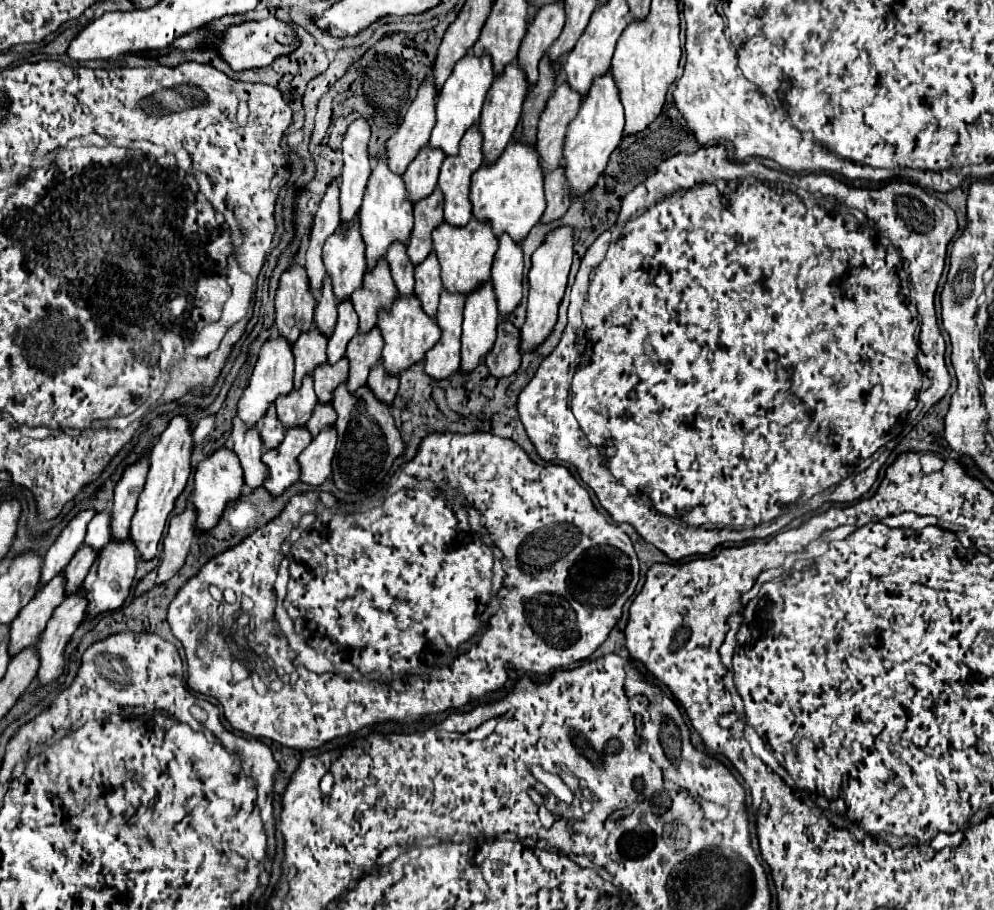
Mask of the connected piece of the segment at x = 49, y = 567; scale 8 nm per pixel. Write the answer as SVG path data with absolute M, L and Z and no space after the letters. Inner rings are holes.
M85 509L67 523L67 527L61 531L61 535L55 539L55 543L49 547L49 551L45 555L45 563L43 563L43 571L41 571L43 573L41 585L47 583L49 579L53 579L53 575L61 573L61 569L65 569L69 559L83 545L87 525L93 517L95 517L95 509Z

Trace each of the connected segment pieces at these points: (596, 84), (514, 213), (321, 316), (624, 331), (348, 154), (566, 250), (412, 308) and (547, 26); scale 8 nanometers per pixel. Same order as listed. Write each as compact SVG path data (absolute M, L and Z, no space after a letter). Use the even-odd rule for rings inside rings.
M607 71L593 79L593 87L589 89L579 109L579 115L569 125L565 137L561 165L565 167L571 195L581 195L587 191L587 187L593 187L593 183L597 183L597 177L601 175L601 171L605 171L609 155L615 151L615 147L623 137L623 127L625 127L625 115L619 97L619 87L613 79L613 73Z
M511 141L495 163L483 163L471 177L473 217L489 219L495 235L509 233L515 241L523 241L527 233L539 223L545 211L543 195L543 167L535 143Z
M325 277L317 299L317 307L315 307L315 325L319 325L321 331L331 335L335 327L335 319L337 319L337 303L333 295L333 283L329 277Z
M723 145L701 147L701 149L697 149L697 151L691 153L691 155L685 155L685 153L673 155L673 157L669 157L669 159L665 159L665 163L661 163L661 165L657 167L657 173L655 173L655 175L651 175L645 183L637 185L637 187L623 199L621 215L619 215L617 223L613 225L613 243L611 243L611 231L604 231L597 237L597 241L587 249L587 253L585 253L585 257L583 257L583 261L581 261L579 273L576 275L573 291L571 291L571 305L569 305L567 313L568 323L563 331L563 337L561 337L559 345L553 349L553 353L547 355L547 357L541 361L541 365L539 365L537 373L533 375L533 379L531 379L531 381L525 385L525 389L519 393L519 399L517 399L517 411L519 411L519 417L521 417L523 425L525 425L525 431L527 431L529 439L533 441L537 453L539 453L545 461L551 461L551 463L571 463L571 465L575 465L575 467L579 469L581 479L595 491L595 495L599 497L601 505L611 513L611 517L613 517L617 523L631 523L631 525L637 529L637 533L639 533L647 543L655 545L657 549L661 549L663 553L667 553L667 555L669 555L671 559L675 559L675 561L679 561L679 559L683 559L683 557L687 557L687 555L709 553L709 551L713 551L717 545L723 545L723 543L739 543L739 541L747 541L747 539L765 539L765 537L769 537L769 535L781 531L781 529L783 529L789 521L794 520L795 517L801 517L806 513L815 511L825 502L851 503L851 501L855 501L855 499L860 499L870 490L877 479L879 470L886 462L889 453L899 443L899 437L894 439L893 437L899 433L897 429L901 429L903 419L907 417L907 424L909 427L913 427L913 425L919 423L925 413L935 405L935 401L941 399L941 397L947 393L947 389L949 389L951 377L949 377L949 371L947 371L947 365L945 365L945 339L943 339L943 335L941 335L941 331L939 331L939 325L937 325L934 301L937 283L939 283L941 273L943 273L943 269L945 269L945 253L947 253L947 245L949 245L949 241L955 237L957 229L959 229L959 227L957 227L957 217L955 217L953 209L947 207L943 201L939 201L935 195L929 195L923 187L919 187L919 185L915 185L915 183L907 183L907 181L891 181L891 183L887 183L887 185L883 185L883 187L873 187L873 197L871 197L871 187L865 187L865 189L847 187L843 181L837 181L837 179L831 177L831 175L805 175L805 177L803 177L803 175L791 175L791 173L777 171L777 169L767 169L765 165L761 165L761 163L757 163L757 161L749 161L749 163L735 163L735 161L729 161L729 159L725 159L725 147L723 147ZM917 310L919 318L921 318L918 341L918 347L921 350L918 352L918 355L917 343L915 343L915 329L917 329L917 325L919 325L919 323L917 323ZM583 323L585 323L585 327L587 327L587 333L589 333L593 351L591 351L589 361L587 361L587 363L581 363L581 365L577 367L577 355L579 355L579 353L577 353L577 331L581 331L583 328L585 329ZM921 371L923 371L923 375L931 381L931 385L929 385L925 391L921 391L921 385L923 385L923 375L921 375ZM877 449L879 449L878 458L864 471L866 476L863 476L863 471L859 471L859 473L853 473L853 475L847 475L845 479L841 479L841 469L845 467L845 463L849 463L849 467L857 467L863 459L871 457ZM621 483L623 483L629 491L639 491L641 495L645 495L645 497L653 503L653 507L655 507L657 511L653 511L653 507L651 507L645 499L641 499L641 497L631 497L631 495L625 491L625 487L621 487ZM793 503L805 503L805 505L795 507L793 513L787 513L787 515L777 517L781 507L787 507L787 505L793 505ZM667 515L669 515L669 517L681 517L681 519L683 519L685 523L689 523L689 525L681 525L681 523L677 523L675 519L669 519Z
M357 117L343 135L343 173L341 173L341 221L355 219L365 193L367 179L371 175L369 157L371 127L365 117Z
M569 225L555 227L547 233L545 241L539 245L539 249L533 253L533 265L529 271L529 301L527 301L527 321L521 327L521 347L523 351L529 351L529 347L537 347L547 339L551 333L555 321L557 321L557 309L565 293L567 275L571 269L573 259L573 245L575 245L575 229Z
M397 295L391 309L381 309L379 311L379 321L377 321L381 333L383 333L383 365L391 375L399 375L405 371L405 367L413 365L417 359L423 359L425 353L441 339L441 327L437 321L429 315L425 315L421 301L417 295Z
M557 1L551 5L539 7L531 25L527 27L517 61L525 65L525 73L531 85L537 81L537 65L543 53L559 37L563 23L565 23L565 7L563 7L563 1Z

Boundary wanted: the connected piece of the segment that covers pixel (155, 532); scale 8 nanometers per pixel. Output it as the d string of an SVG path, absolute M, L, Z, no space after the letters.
M177 415L169 421L167 429L161 433L159 441L155 443L151 451L151 469L147 475L145 489L139 497L137 511L131 521L131 539L135 541L139 555L143 559L153 559L157 555L157 545L163 535L163 527L167 521L167 515L171 513L177 495L185 489L187 479L191 475L191 453L193 453L193 429L191 421L185 415Z

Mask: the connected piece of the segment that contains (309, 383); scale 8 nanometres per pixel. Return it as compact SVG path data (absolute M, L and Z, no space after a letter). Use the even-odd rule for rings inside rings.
M307 375L303 379L301 389L293 389L287 395L277 397L277 415L281 421L285 421L287 427L305 425L309 421L309 415L313 411L313 403L317 403L317 395L313 389L313 377Z

